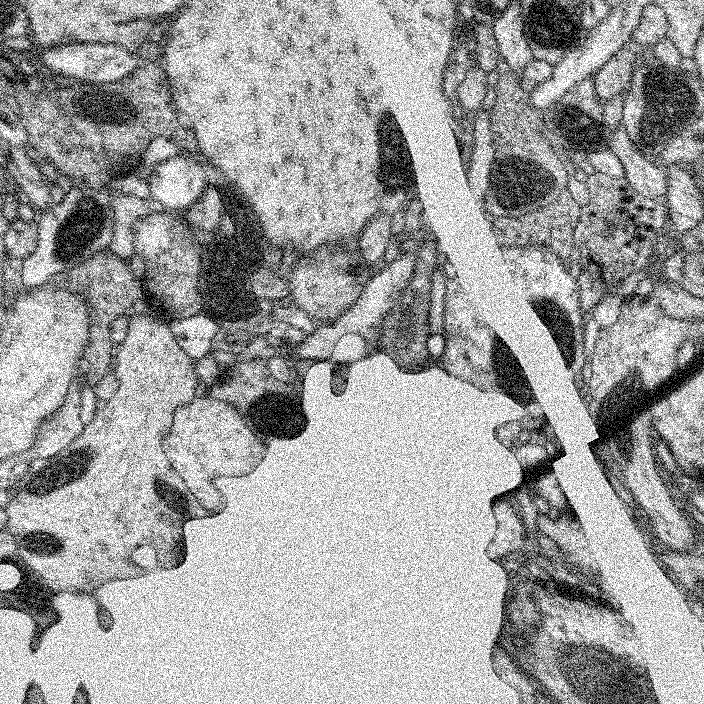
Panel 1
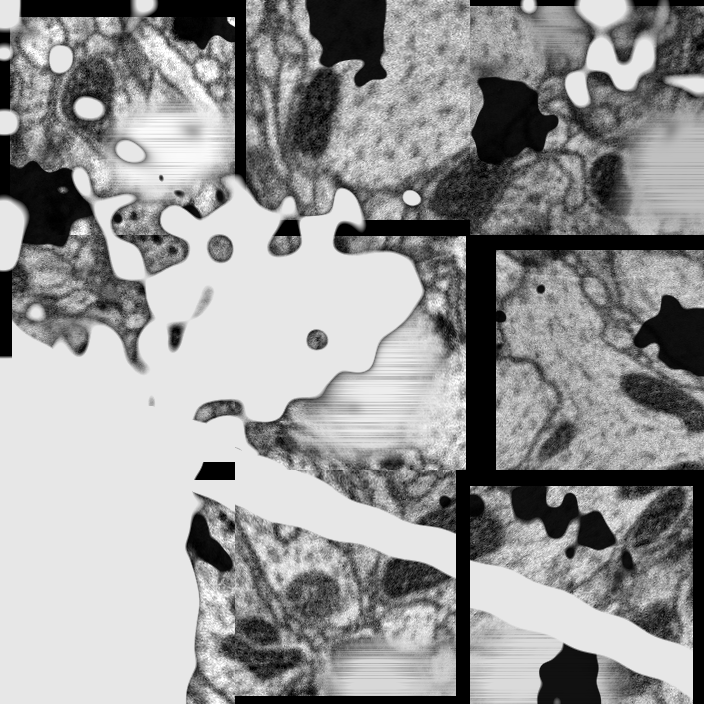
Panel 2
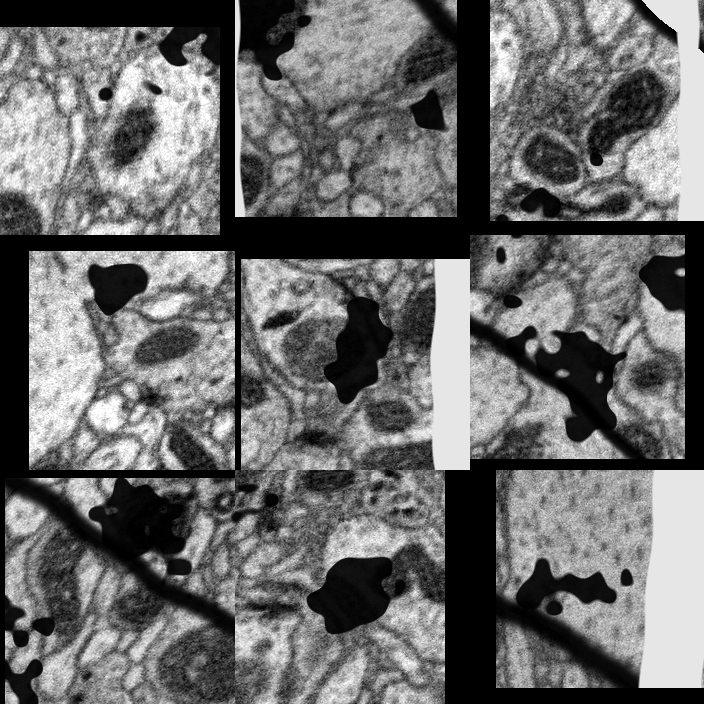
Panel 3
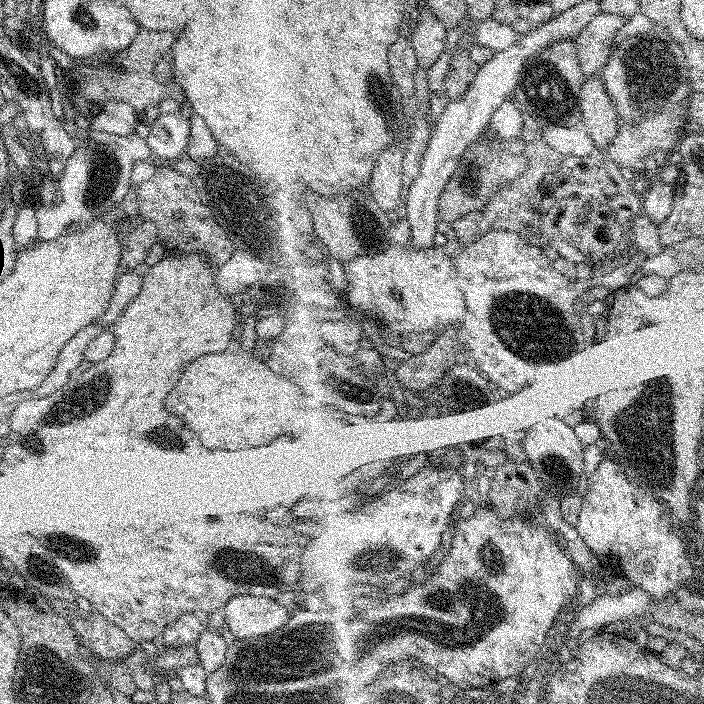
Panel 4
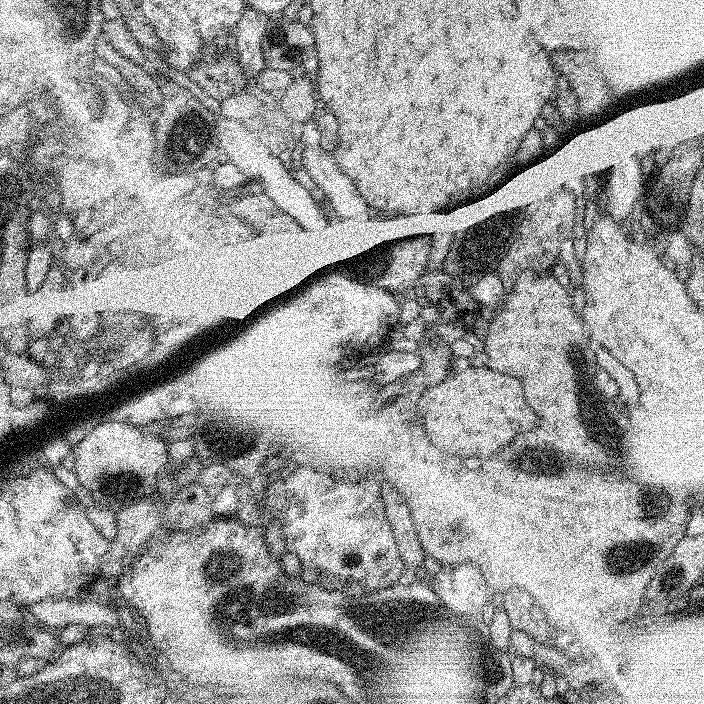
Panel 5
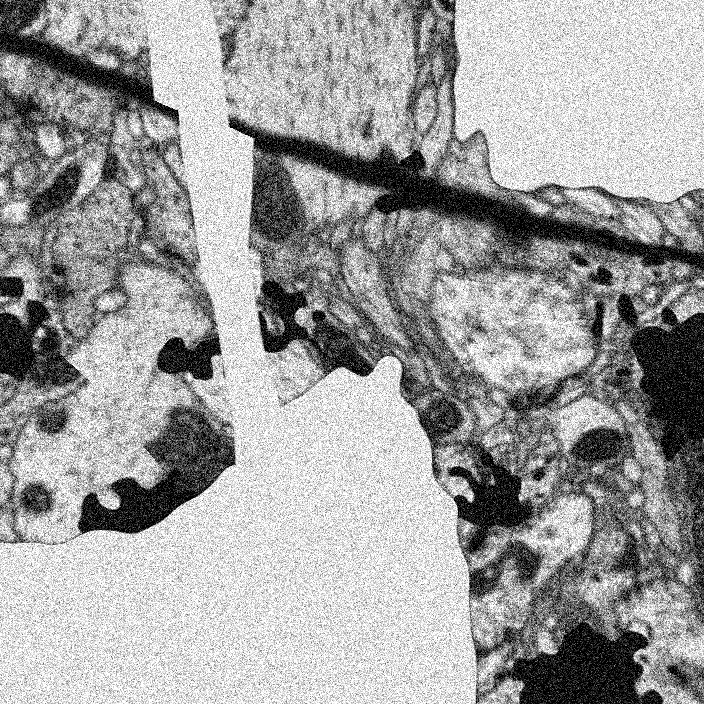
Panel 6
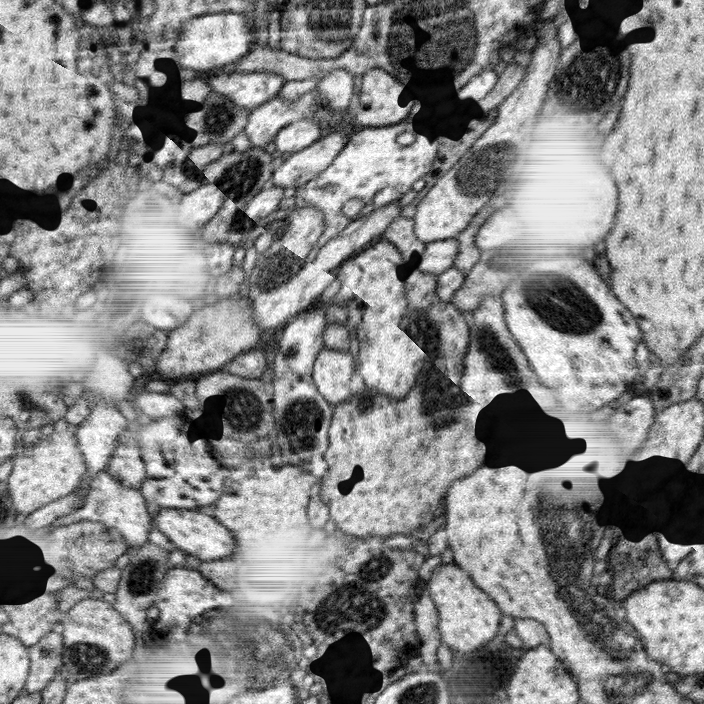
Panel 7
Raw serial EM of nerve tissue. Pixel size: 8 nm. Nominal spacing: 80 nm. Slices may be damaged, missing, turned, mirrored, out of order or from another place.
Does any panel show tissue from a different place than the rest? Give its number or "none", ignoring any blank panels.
7

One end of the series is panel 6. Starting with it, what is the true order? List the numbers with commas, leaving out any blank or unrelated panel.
6, 3, 1, 2, 4, 5

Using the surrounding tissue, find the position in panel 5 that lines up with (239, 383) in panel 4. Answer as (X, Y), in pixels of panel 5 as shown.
(466, 391)

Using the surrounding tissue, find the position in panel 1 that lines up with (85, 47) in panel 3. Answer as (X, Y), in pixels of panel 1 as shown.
(607, 266)

